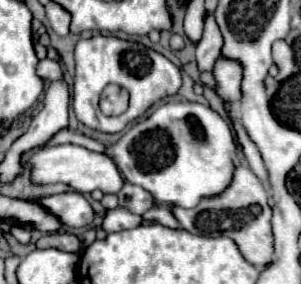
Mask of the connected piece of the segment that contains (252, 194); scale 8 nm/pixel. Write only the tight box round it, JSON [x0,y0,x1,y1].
[171,165,273,267]

